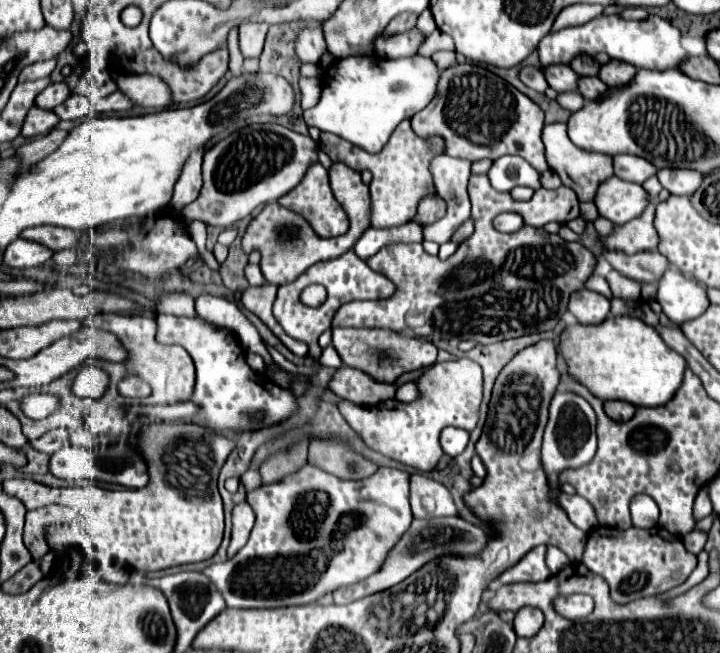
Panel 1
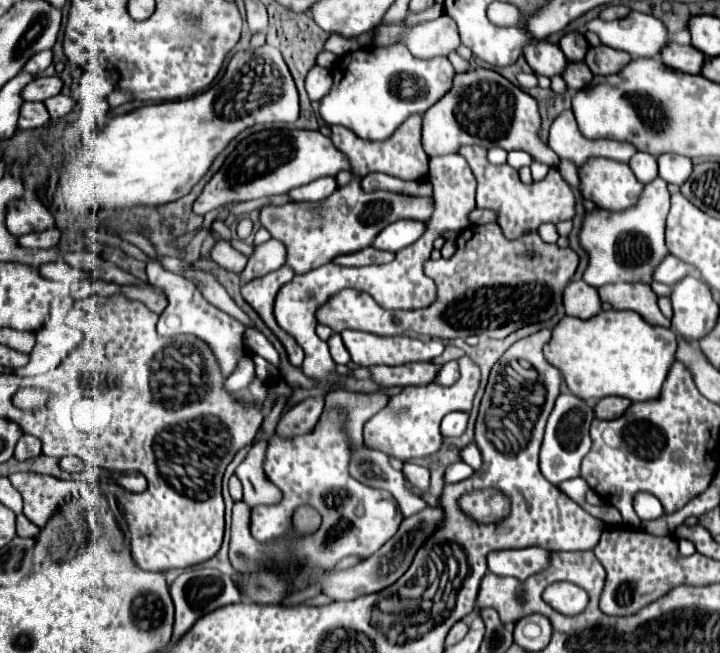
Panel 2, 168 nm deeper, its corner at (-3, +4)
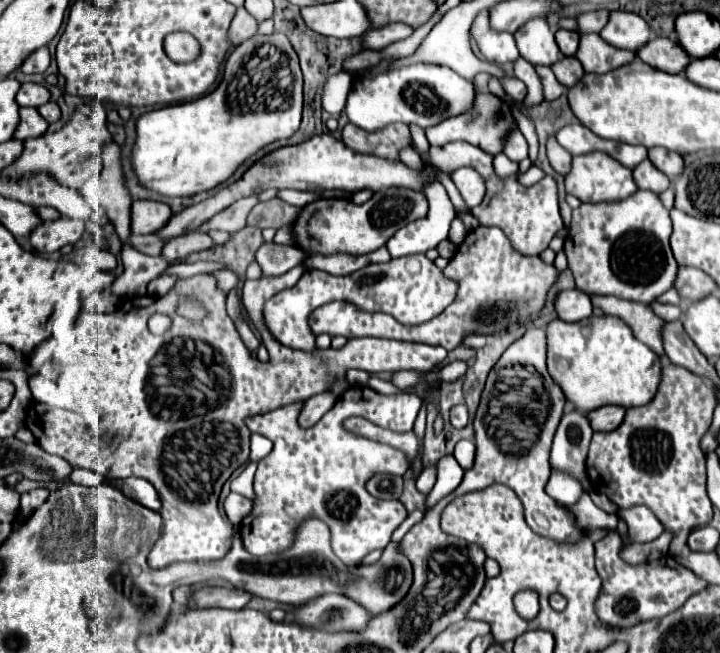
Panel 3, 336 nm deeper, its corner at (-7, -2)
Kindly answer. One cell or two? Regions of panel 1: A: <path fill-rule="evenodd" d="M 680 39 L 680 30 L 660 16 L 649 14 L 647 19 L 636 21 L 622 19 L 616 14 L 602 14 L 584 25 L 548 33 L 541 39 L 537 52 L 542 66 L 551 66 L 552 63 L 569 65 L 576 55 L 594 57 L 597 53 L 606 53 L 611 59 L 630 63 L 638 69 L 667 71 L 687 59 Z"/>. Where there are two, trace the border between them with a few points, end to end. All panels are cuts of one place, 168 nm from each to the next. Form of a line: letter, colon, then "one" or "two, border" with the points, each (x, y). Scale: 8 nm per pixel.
A: one

